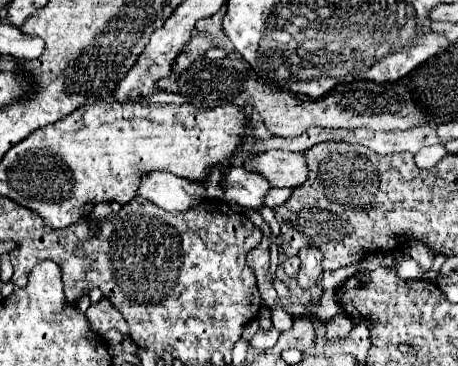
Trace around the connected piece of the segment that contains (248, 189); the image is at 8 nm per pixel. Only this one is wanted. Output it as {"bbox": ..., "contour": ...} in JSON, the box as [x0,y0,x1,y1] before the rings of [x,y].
{"bbox":[221,167,269,209],"contour":[[[233,167],[229,173],[225,173],[225,185],[221,189],[229,203],[247,209],[259,209],[263,205],[265,193],[269,191],[269,185],[261,175],[249,173],[243,167]]]}

